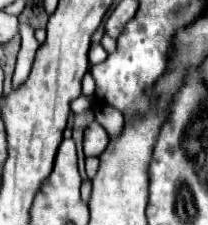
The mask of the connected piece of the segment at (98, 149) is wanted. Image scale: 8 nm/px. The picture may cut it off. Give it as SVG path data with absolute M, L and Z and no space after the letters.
M96 120L86 128L83 136L83 152L85 156L101 156L109 144L109 136L105 128Z

